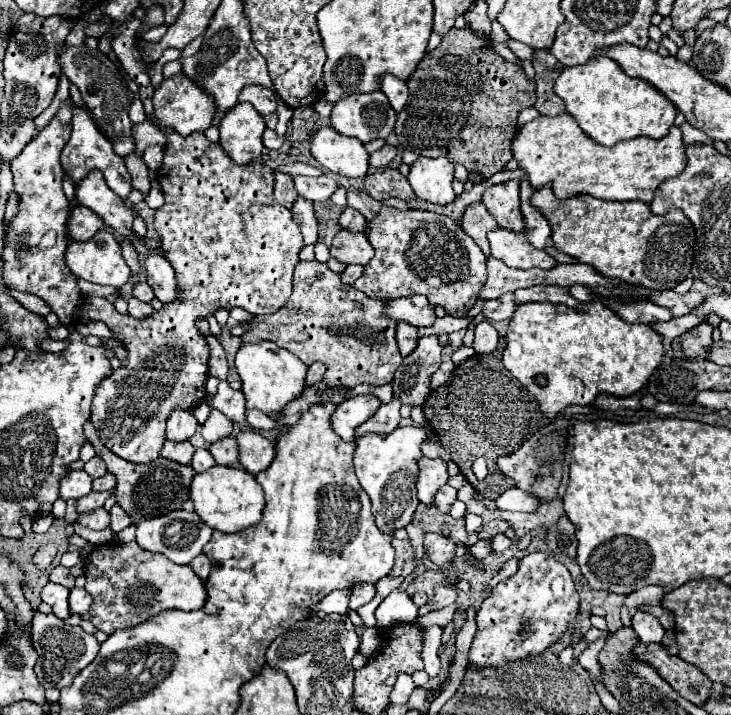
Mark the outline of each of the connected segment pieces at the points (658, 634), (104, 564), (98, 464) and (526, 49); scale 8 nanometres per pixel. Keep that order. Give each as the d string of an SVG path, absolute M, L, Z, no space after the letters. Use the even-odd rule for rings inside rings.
M636 610L632 616L632 628L642 642L660 642L664 636L664 628L658 618L644 610Z
M108 542L98 546L98 550L84 562L84 576L84 588L94 600L90 606L90 622L106 634L144 624L152 616L170 608L198 610L206 604L208 596L204 582L190 570L190 566L172 564L164 554L148 552L136 542Z
M94 456L92 460L88 460L88 462L84 464L84 470L86 470L92 478L100 478L100 476L106 474L106 468L104 468L104 462L100 460L100 456Z
M510 40L508 42L508 48L518 56L518 58L522 58L522 60L532 60L532 48L530 46L524 46L524 44L520 44L520 42L514 42L514 40Z

